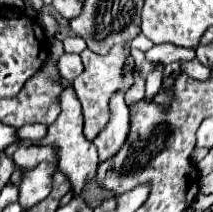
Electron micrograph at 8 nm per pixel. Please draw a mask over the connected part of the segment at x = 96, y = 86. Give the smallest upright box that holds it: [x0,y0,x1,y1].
[73,44,135,140]

